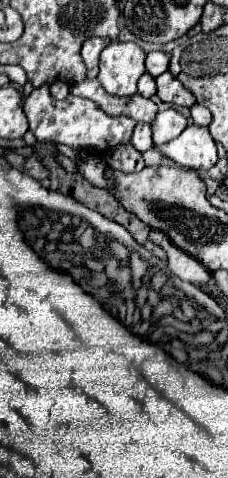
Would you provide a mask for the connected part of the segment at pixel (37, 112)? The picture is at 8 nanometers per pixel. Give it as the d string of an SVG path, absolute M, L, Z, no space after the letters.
M46 82L46 86L40 86L38 90L32 90L32 94L26 96L24 112L30 122L30 132L40 142L52 140L52 142L66 144L70 148L94 146L100 152L106 152L118 144L128 144L130 136L134 132L134 126L136 126L134 120L130 120L126 116L112 118L106 112L102 112L94 102L74 96L74 94L68 94L64 100L56 100L50 94L50 82Z

